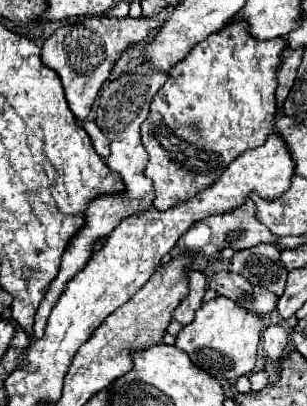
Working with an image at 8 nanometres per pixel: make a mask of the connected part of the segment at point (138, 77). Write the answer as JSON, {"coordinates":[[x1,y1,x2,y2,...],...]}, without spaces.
{"coordinates":[[139,63,131,69,127,69,125,77,113,79,109,81,109,85,101,91,99,97,99,109,97,109,97,119,95,123,99,125,99,129,109,137,111,141,111,155,107,159,107,165,111,171,117,171,123,179,125,189,121,193,111,193,111,195,101,195,93,201,89,201,87,209,85,209,85,223,81,227,81,231,77,231,65,253,61,259,61,271,57,275,57,279,49,285,49,291,45,293,45,299,41,301,37,315,35,315,35,325,33,325,33,335,31,341,35,343,39,337,43,337,45,325,47,325,47,317,51,313,51,309,55,307,59,295,63,293,65,285,79,273,79,267,83,267,83,263,87,263,87,259,93,255,93,247,97,241,105,239,117,225,121,219,139,213,147,207,153,205,155,193,153,193,153,183,151,179,147,179,143,175,145,165,147,165,147,151,141,145,141,137,139,137,139,127,141,123,147,119,149,115,149,103,153,99,153,95,159,91,159,87,163,85,163,81,167,79,167,71,157,71,145,63]]}

